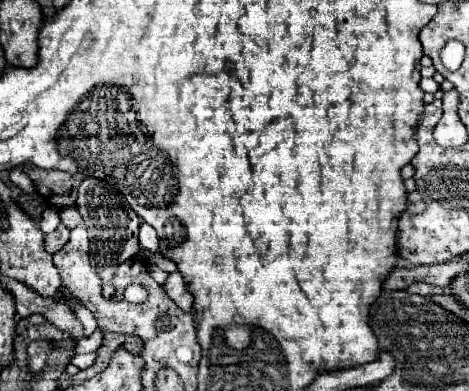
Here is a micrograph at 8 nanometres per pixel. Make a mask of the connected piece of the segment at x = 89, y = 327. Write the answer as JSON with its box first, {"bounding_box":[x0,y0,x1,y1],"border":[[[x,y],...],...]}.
{"bounding_box":[68,298,97,337],"border":[[[68,298],[69,300],[73,300],[74,309],[77,318],[81,321],[84,326],[85,337],[89,337],[92,335],[94,330],[97,328],[97,321],[94,316],[91,314],[90,310],[86,308],[84,305],[80,305],[79,302],[75,302],[75,299]]]}

